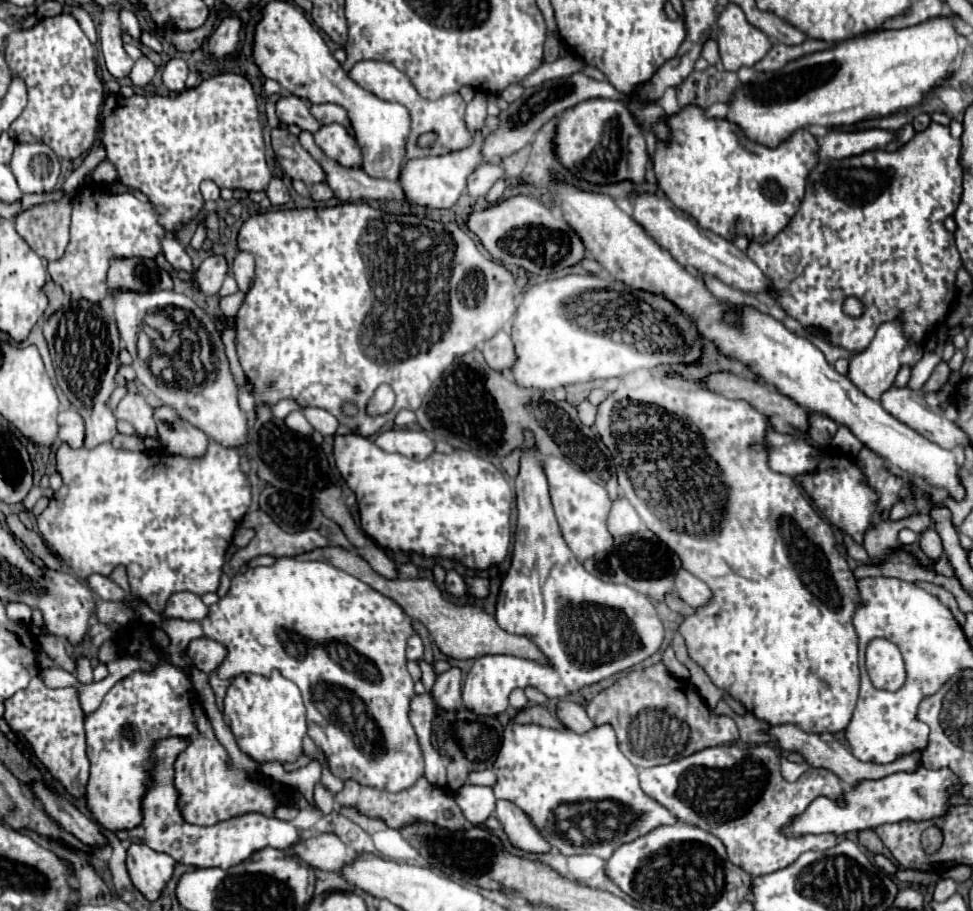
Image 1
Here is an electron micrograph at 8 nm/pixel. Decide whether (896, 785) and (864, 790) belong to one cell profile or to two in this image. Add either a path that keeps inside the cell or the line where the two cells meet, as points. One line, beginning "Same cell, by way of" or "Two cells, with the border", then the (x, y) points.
Same cell, by way of (868, 795)

